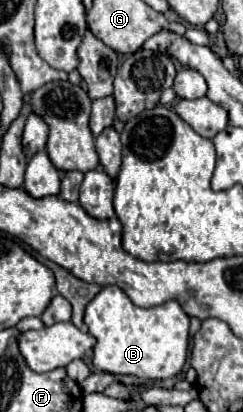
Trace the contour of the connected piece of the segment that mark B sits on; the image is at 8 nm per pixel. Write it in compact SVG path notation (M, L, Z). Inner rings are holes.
M118 285L104 287L86 307L84 323L96 337L94 367L112 375L136 375L140 379L168 379L182 371L188 357L190 317L178 301L142 309L136 307Z

